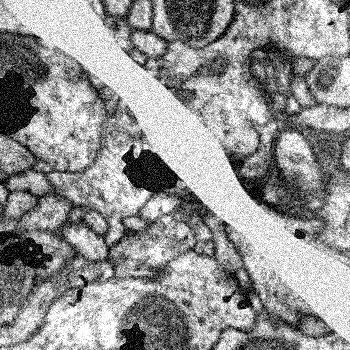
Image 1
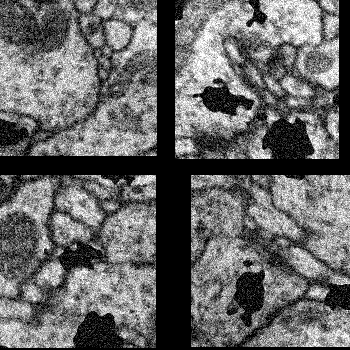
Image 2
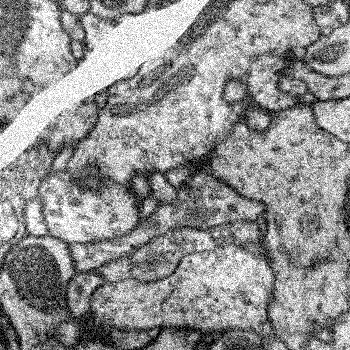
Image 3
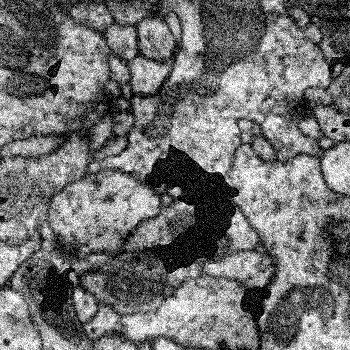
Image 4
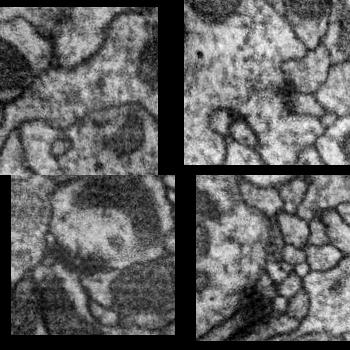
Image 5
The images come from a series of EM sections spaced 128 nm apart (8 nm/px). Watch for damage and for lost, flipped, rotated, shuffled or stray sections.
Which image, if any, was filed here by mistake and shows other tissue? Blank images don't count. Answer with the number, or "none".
none

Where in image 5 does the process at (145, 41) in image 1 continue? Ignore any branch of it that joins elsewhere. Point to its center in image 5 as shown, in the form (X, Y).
(321, 258)

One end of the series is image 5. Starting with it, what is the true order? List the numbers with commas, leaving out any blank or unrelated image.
5, 4, 3, 2, 1

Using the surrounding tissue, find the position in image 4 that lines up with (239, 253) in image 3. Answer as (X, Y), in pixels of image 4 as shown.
(238, 283)

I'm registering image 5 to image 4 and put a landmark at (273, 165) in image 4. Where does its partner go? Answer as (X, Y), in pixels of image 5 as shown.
(265, 155)

